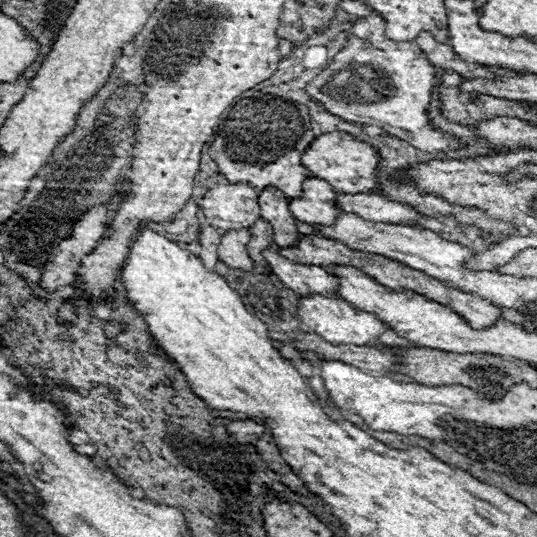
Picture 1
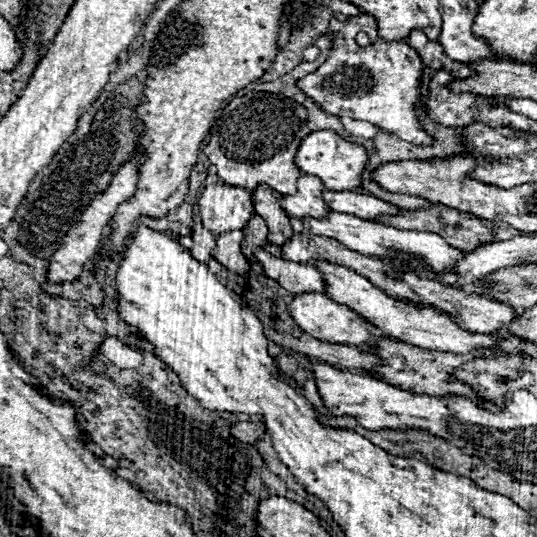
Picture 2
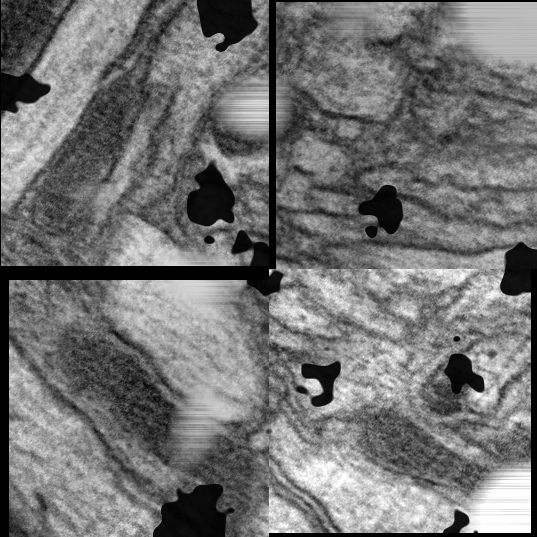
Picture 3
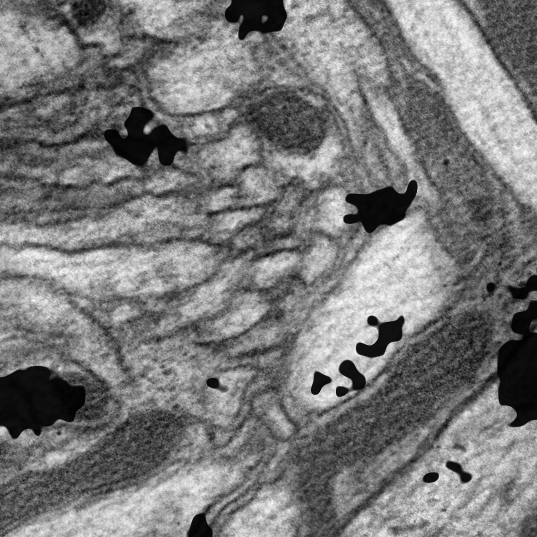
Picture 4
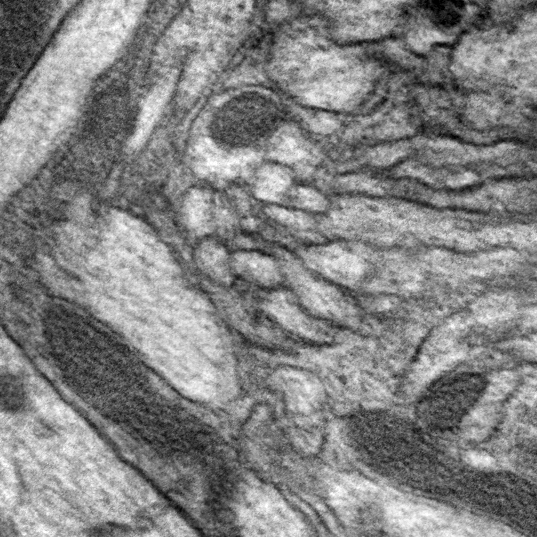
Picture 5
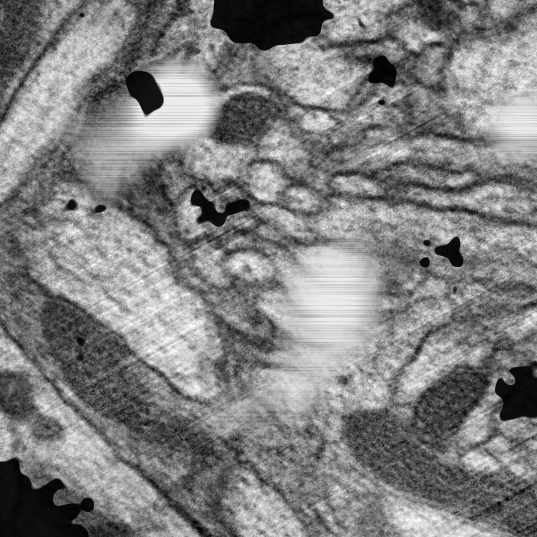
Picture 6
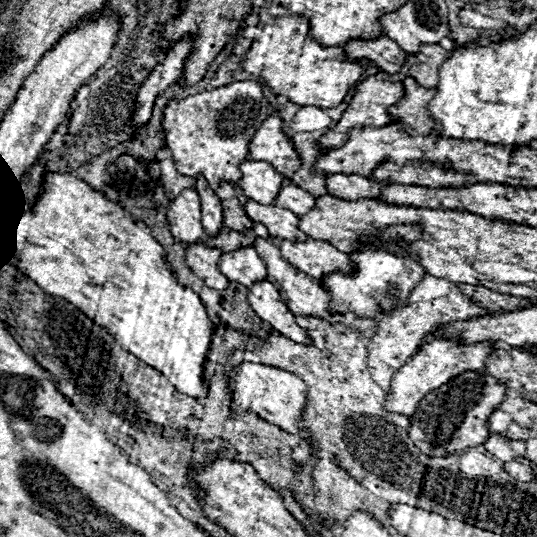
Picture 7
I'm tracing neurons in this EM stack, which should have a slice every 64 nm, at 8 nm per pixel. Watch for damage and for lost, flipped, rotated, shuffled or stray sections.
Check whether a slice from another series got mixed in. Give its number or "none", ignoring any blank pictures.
none

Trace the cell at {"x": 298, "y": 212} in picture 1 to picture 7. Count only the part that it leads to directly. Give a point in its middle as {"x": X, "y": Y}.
{"x": 259, "y": 182}

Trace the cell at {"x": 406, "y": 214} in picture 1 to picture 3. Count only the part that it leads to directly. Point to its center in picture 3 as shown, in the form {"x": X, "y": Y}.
{"x": 335, "y": 202}

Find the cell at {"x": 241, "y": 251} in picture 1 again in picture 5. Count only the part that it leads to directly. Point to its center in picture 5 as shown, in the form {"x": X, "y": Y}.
{"x": 212, "y": 257}

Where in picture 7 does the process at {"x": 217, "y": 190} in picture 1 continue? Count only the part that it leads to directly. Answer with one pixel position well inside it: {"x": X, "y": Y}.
{"x": 185, "y": 213}

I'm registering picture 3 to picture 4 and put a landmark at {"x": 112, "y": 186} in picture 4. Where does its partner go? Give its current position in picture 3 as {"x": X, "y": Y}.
{"x": 431, "y": 188}

